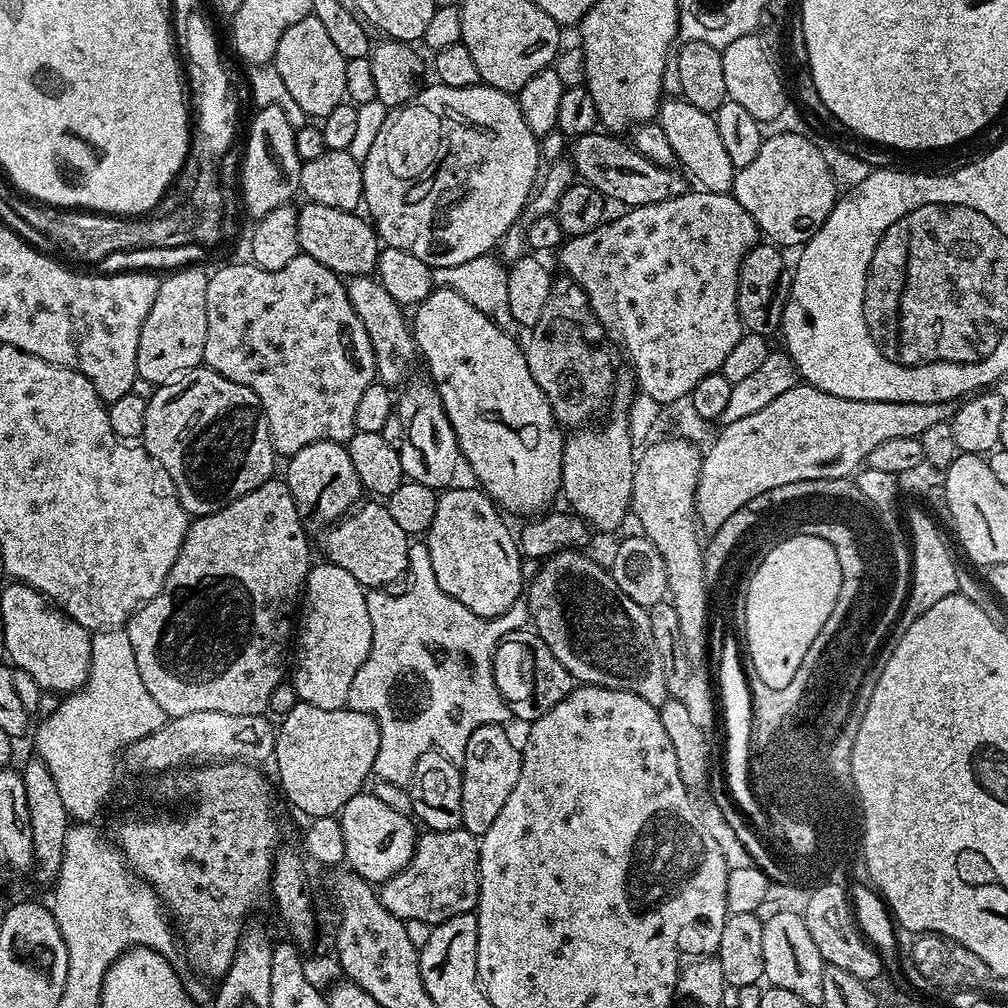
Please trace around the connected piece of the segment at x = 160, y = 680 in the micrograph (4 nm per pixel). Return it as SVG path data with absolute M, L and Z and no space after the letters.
M279 478L268 480L262 486L250 490L250 494L242 494L242 498L222 506L222 510L195 517L189 523L188 533L182 542L182 550L162 590L153 600L137 608L129 616L126 625L130 646L134 646L134 662L138 662L138 674L142 674L142 682L146 685L146 690L150 690L154 702L162 706L165 717L198 714L198 710L219 710L222 714L258 714L259 716L268 712L270 694L274 694L274 686L285 683L286 680L286 665L290 660L290 641L294 636L294 617L302 600L304 583L308 580L308 569L314 564L312 552L308 549L308 536L304 533L304 524L305 521L298 514L298 506L294 506L294 494L290 494L287 483Z

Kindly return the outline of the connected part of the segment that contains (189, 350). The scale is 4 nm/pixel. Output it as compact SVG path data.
M189 266L187 268L177 268L169 271L167 275L161 279L160 289L158 290L158 298L154 298L154 306L150 306L150 314L146 314L146 322L142 322L142 334L138 334L138 366L136 367L137 377L154 385L169 384L174 382L185 372L191 368L201 367L204 359L204 347L206 346L206 286L208 285L209 273L203 272L203 267Z

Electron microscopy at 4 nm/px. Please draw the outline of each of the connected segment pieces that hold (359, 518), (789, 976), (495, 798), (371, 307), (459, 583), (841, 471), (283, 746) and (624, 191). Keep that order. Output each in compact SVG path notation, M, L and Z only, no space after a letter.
M361 503L359 507L341 516L327 529L324 536L323 559L329 564L342 566L365 590L384 590L395 580L405 579L408 570L410 533L402 530L390 515L387 503Z
M799 911L776 912L764 920L762 930L762 962L764 963L764 980L771 987L791 990L798 998L819 1006L822 1002L822 970L825 963L822 954L818 954L818 946L814 946L814 938L810 938L810 930L806 930L806 922Z
M483 724L470 734L470 742L466 742L466 754L464 762L460 768L462 778L462 827L477 838L484 836L486 830L494 823L494 818L498 818L498 813L502 811L502 805L506 803L506 798L510 798L510 793L514 791L514 786L518 783L518 774L522 770L522 752L510 737L504 733L505 729L499 724Z
M353 276L347 281L346 287L350 306L354 306L358 318L362 318L366 326L366 334L370 334L370 346L374 350L379 383L389 386L396 386L396 383L399 385L405 379L403 376L407 374L412 359L417 359L418 356L416 341L406 316L404 320L405 309L398 302L394 302L394 298L386 294L379 280L372 276Z
M476 486L456 487L441 491L436 498L434 522L426 533L430 566L434 570L434 578L438 578L438 586L442 586L442 590L446 590L450 598L462 602L466 610L474 610L474 614L483 616L485 620L492 620L495 616L504 616L509 612L514 602L521 599L526 584L526 576L524 580L524 572L520 569L522 557L518 540L503 520L505 517L501 509L492 503L487 492Z
M797 383L757 413L738 418L737 422L724 424L714 444L708 452L706 450L703 453L696 487L696 518L699 527L708 534L717 532L726 518L749 507L753 503L751 500L759 501L776 487L787 483L851 477L867 461L870 450L877 449L882 442L892 438L914 439L926 434L930 426L951 421L953 411L951 403L846 399L827 394L812 384Z
M297 702L294 710L287 712L279 721L276 733L274 765L276 764L275 779L278 781L279 791L281 788L285 798L307 818L336 816L342 806L346 806L346 802L350 802L350 798L358 795L369 783L374 758L378 758L379 749L378 722L370 714L347 706L338 710L318 710L318 706Z
M604 130L575 137L571 141L572 153L570 153L575 175L583 183L601 192L605 198L612 199L613 196L614 199L621 200L624 206L657 204L667 200L669 196L679 196L685 191L685 177L679 171L650 162L650 158L636 151L631 143L624 141L623 144L620 139L619 135L609 134Z

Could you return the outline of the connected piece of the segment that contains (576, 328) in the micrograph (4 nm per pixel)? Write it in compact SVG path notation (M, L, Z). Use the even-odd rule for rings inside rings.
M557 277L551 286L550 295L546 298L545 309L542 310L538 322L530 330L530 340L525 347L527 365L530 374L551 404L557 423L564 428L583 427L594 414L598 413L611 397L616 381L609 364L610 358L606 349L602 348L606 333L600 320L594 315L589 298L577 283L568 277Z

